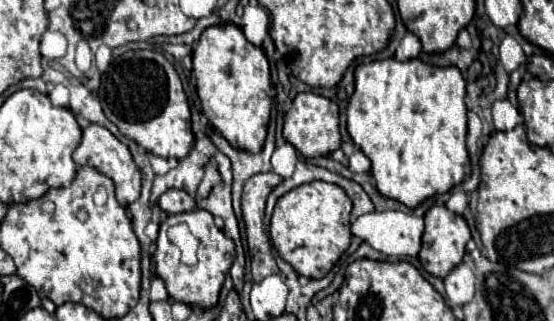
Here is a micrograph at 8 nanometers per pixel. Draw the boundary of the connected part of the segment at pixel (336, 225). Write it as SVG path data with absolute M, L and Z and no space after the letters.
M311 181L279 197L271 217L269 235L277 253L285 257L285 261L289 261L289 265L293 265L293 269L297 269L299 275L305 275L309 279L321 279L333 269L337 259L349 247L351 241L349 215L351 199L339 185Z

